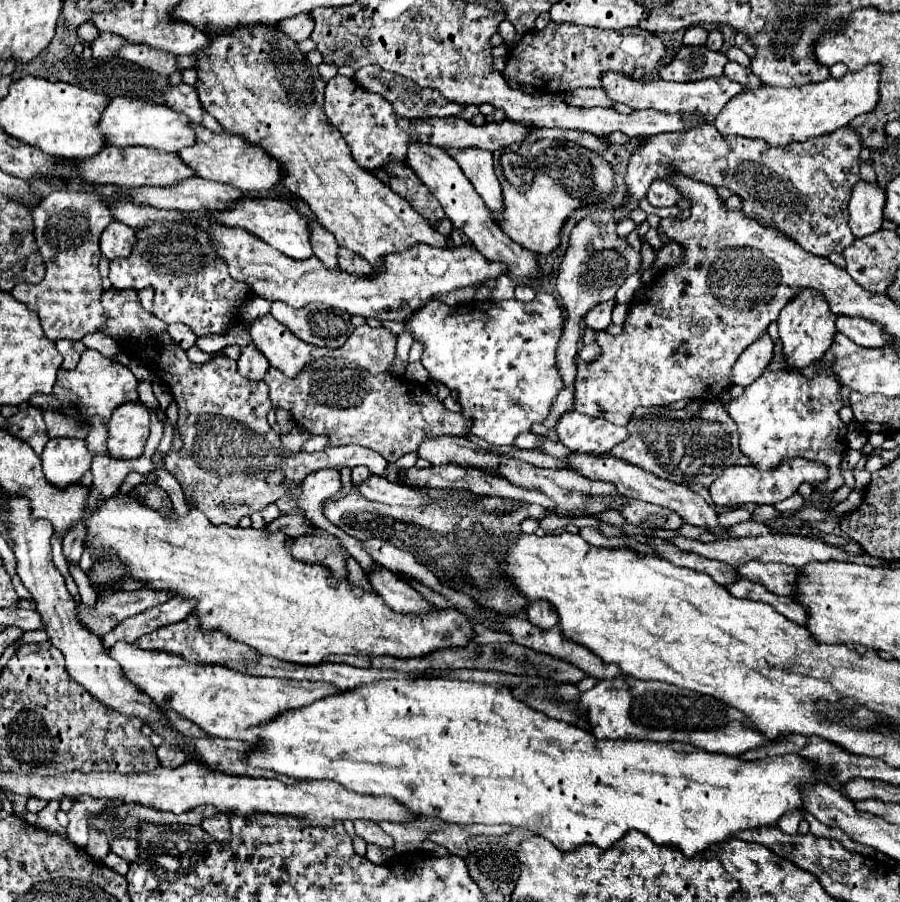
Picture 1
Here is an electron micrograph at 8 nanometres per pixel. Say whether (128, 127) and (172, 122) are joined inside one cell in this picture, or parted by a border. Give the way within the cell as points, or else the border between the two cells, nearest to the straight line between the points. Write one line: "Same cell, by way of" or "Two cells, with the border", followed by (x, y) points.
Same cell, by way of (153, 123)

